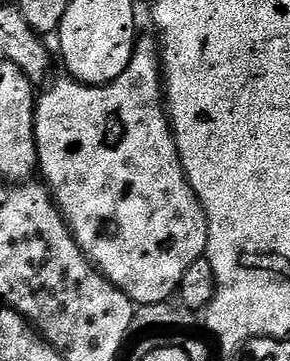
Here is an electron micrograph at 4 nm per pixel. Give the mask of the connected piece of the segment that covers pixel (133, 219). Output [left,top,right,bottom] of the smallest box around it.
[35,39,209,305]

